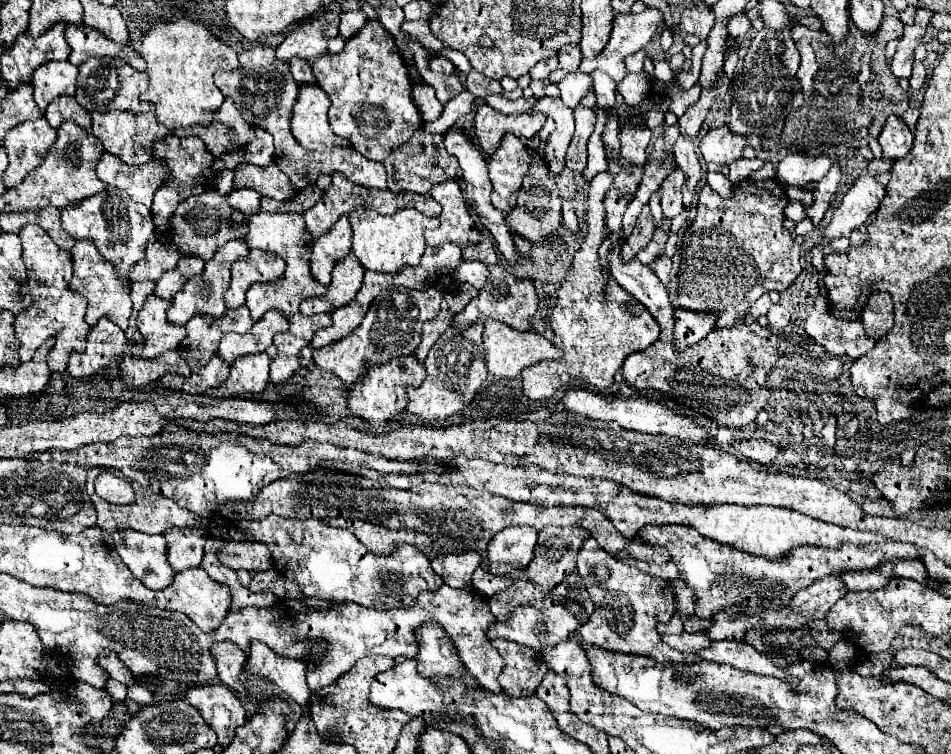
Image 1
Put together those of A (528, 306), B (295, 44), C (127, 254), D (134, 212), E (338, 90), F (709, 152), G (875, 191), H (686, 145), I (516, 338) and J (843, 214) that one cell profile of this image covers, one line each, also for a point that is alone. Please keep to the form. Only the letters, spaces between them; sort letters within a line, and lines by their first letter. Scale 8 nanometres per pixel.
A
B
C D
E
F
G J
H
I

